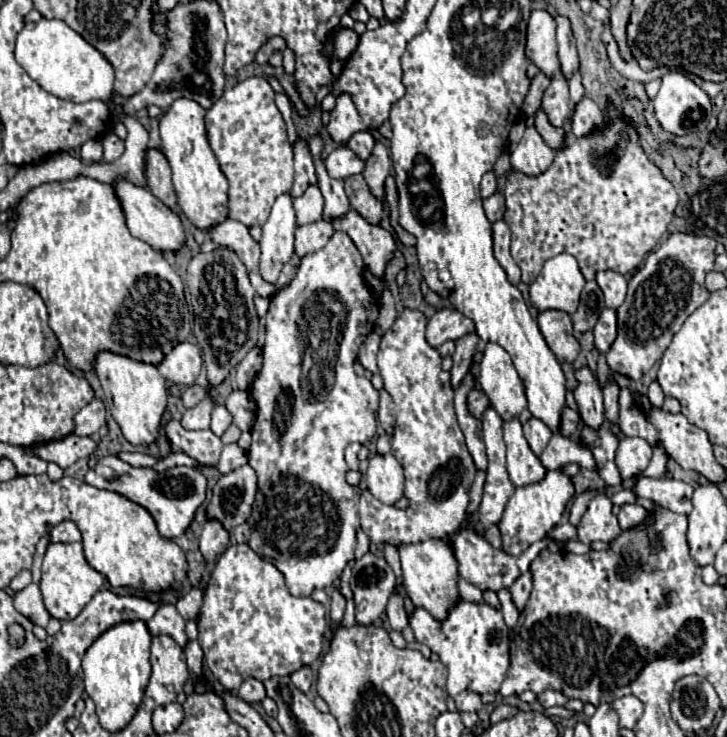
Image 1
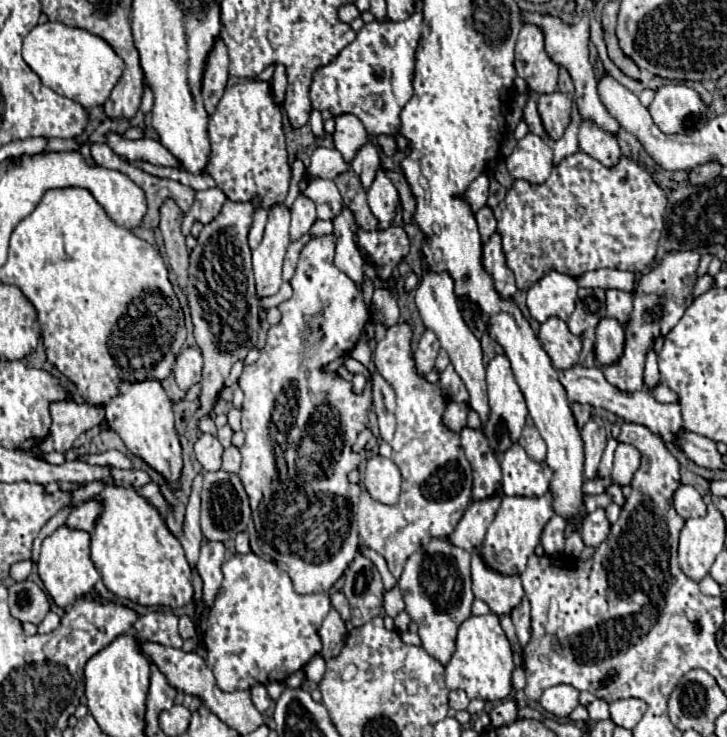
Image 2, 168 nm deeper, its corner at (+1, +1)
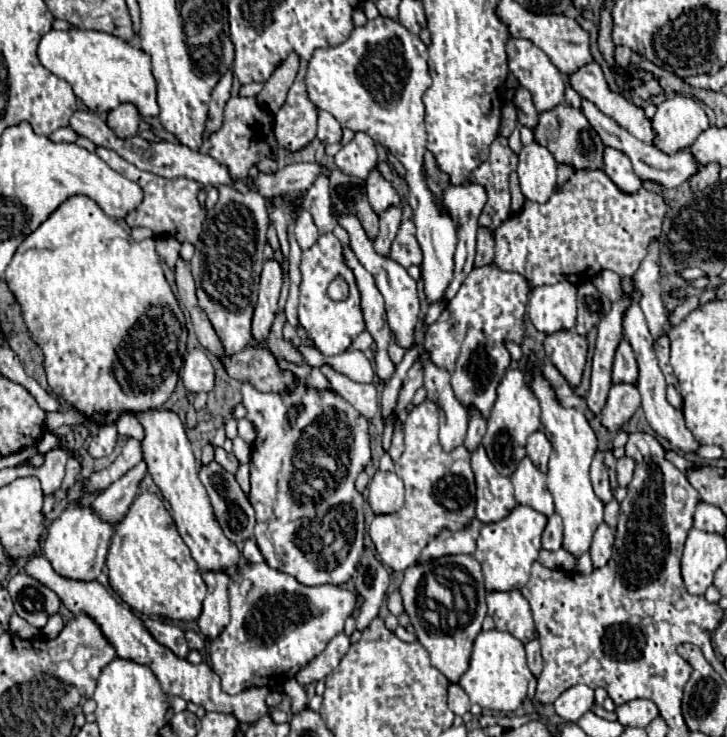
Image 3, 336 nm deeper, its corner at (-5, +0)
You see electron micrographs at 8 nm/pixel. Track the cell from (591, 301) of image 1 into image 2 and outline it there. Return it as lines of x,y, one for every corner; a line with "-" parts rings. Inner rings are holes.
579,289
577,305
567,325
573,335
581,335
589,327
597,327
597,323
605,317
605,291
603,289

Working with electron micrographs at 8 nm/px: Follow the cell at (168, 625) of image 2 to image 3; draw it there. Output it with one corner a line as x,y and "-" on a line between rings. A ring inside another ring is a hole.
145,618
145,628
151,632
151,636
167,646
169,650
173,650
179,658
185,658
189,648
187,648
187,640
185,640
185,634
179,626
175,624
165,624
161,620
153,620
153,618

